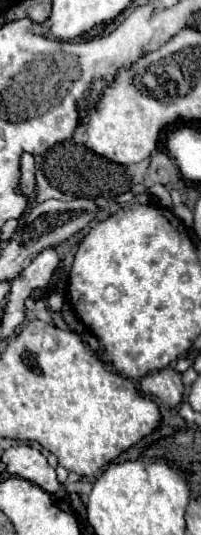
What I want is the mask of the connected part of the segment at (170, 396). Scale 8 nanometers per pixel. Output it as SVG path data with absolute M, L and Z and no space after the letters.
M163 368L147 374L141 380L141 390L149 396L157 396L169 406L177 406L183 398L183 382L181 374L173 368Z

